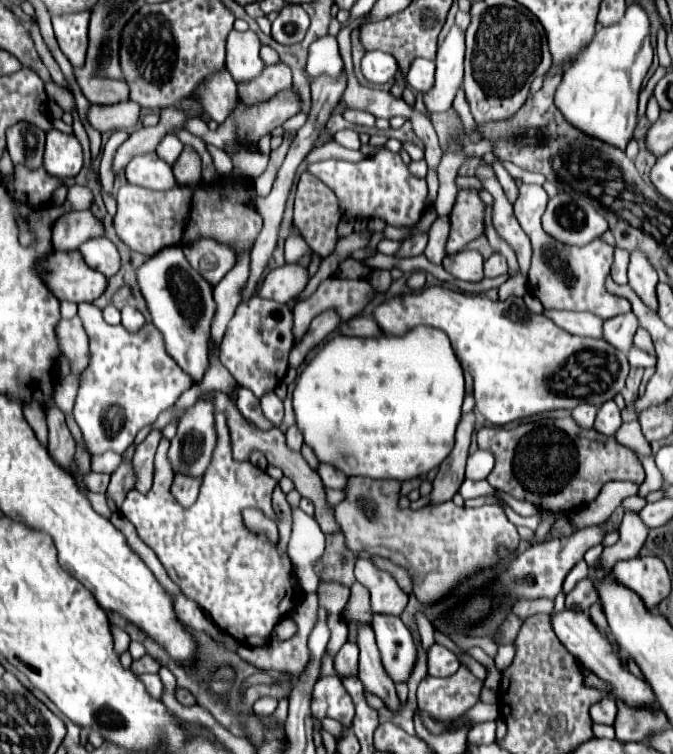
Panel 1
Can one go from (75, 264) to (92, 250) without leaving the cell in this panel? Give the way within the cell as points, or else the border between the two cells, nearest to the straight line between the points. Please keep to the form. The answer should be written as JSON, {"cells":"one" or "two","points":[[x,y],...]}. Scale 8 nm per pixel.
{"cells":"two","points":[[78,250],[82,253],[82,256],[85,258],[85,263],[89,267],[92,267],[93,269],[95,269],[95,271],[102,273],[108,279]]}

